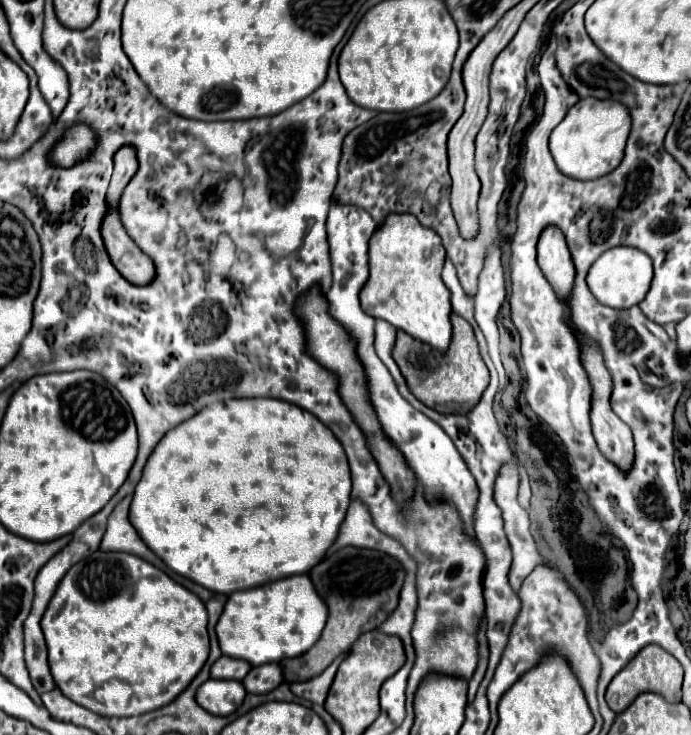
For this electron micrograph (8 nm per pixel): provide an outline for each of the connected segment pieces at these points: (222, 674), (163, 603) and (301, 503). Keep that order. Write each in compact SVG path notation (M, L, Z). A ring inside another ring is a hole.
M221 656L211 668L211 678L217 678L217 680L243 680L249 670L251 670L251 666L245 660L235 660L235 658L229 658L229 656Z
M97 550L89 558L75 564L63 576L61 584L57 586L57 592L53 594L53 598L51 598L51 602L45 610L45 616L41 620L41 628L43 628L47 650L49 650L49 668L51 668L51 674L53 674L53 680L55 680L57 688L61 692L65 692L65 696L69 696L69 700L73 700L75 704L81 704L83 708L89 708L91 712L95 712L99 716L107 716L107 718L111 718L111 716L141 716L141 714L147 714L151 710L157 710L165 704L173 702L191 684L191 680L199 674L199 670L203 668L203 664L209 656L205 604L195 594L191 594L187 588L173 582L163 570L159 570L153 564L141 560L139 556L127 554L127 552Z
M231 398L227 402L215 402L205 406L201 412L181 422L177 428L173 428L163 436L161 444L157 444L157 448L153 450L153 456L149 456L141 480L135 486L129 508L129 520L137 530L137 534L141 536L141 540L147 544L147 548L153 550L173 572L201 584L211 592L231 594L293 574L305 574L315 564L319 564L327 548L337 538L339 524L343 522L345 512L349 508L349 492L351 492L351 478L343 446L333 436L333 432L325 428L325 424L321 424L313 414L277 398Z

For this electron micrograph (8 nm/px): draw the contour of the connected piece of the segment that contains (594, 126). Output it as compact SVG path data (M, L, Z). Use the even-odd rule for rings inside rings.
M583 98L567 112L561 124L551 132L549 148L557 168L565 176L577 180L593 180L613 172L613 168L617 168L617 164L623 160L629 128L631 118L629 110L623 104L613 100Z

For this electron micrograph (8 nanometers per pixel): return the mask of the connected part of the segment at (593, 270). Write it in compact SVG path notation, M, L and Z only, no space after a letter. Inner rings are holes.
M615 246L603 252L593 262L587 274L587 286L601 304L611 308L629 308L645 298L651 278L653 278L653 266L651 266L651 258L645 252L635 250L631 246Z

